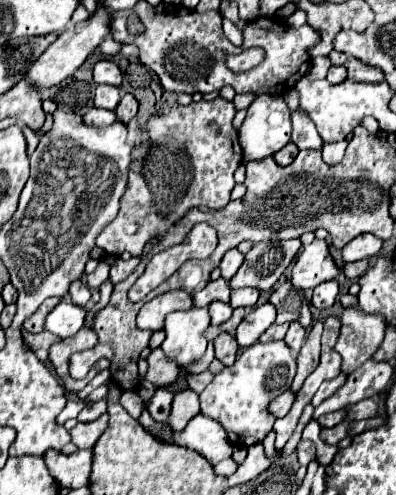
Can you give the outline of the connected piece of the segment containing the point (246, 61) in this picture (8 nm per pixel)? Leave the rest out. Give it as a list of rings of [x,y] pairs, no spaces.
[[[252,47],[244,50],[239,55],[228,55],[226,67],[232,71],[246,71],[260,64],[264,59],[265,53],[262,49]]]

